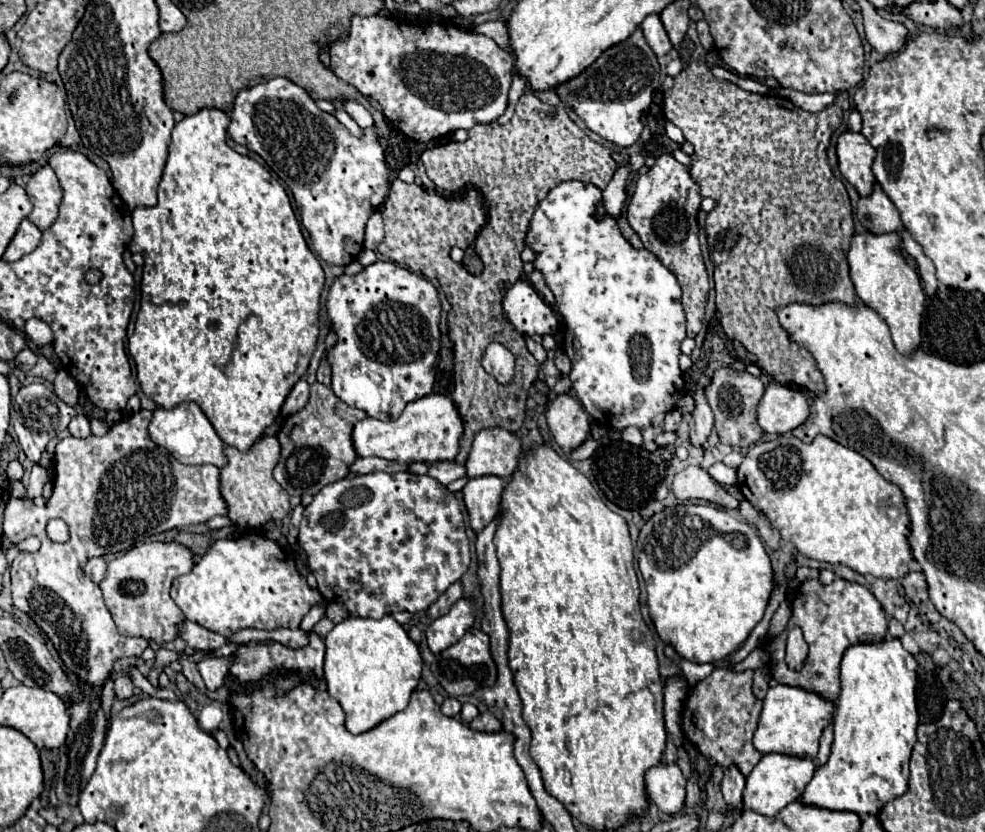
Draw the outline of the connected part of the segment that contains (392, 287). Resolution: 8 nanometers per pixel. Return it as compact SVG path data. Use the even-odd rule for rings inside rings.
M376 261L356 275L342 273L330 285L326 297L326 319L338 341L326 351L332 369L332 391L346 405L366 411L380 421L398 419L410 401L426 397L434 387L434 367L440 349L440 297L436 287L392 261Z

